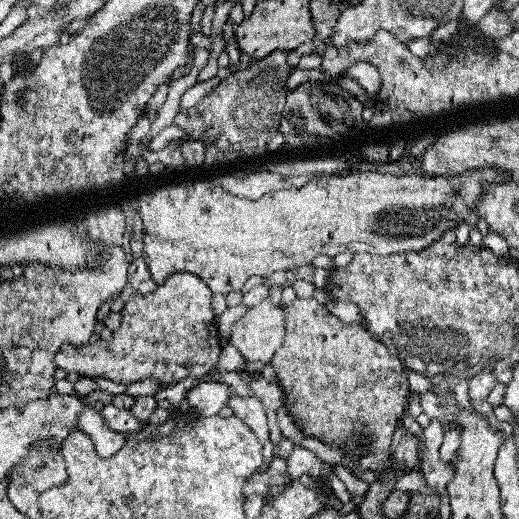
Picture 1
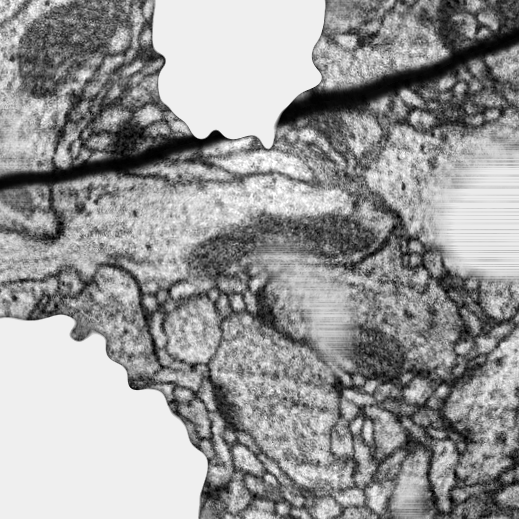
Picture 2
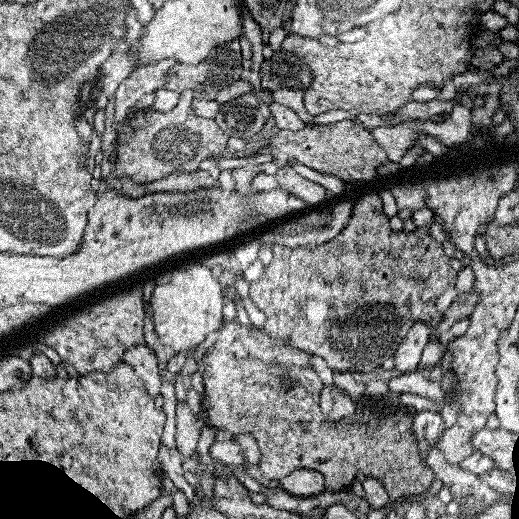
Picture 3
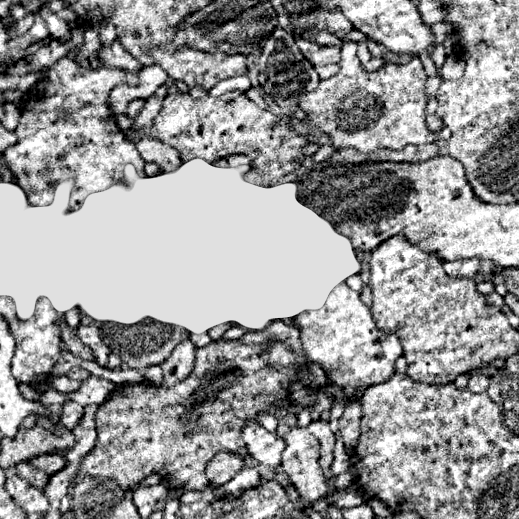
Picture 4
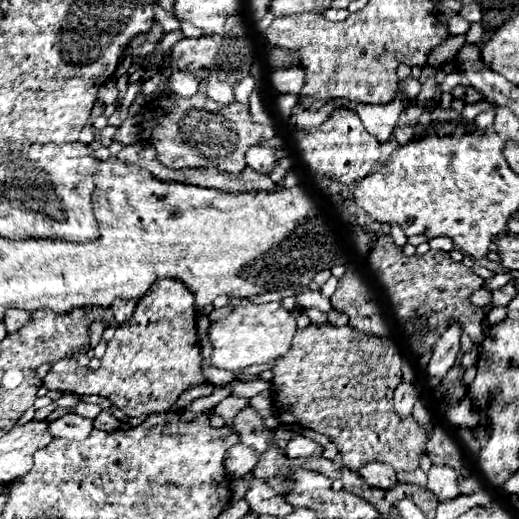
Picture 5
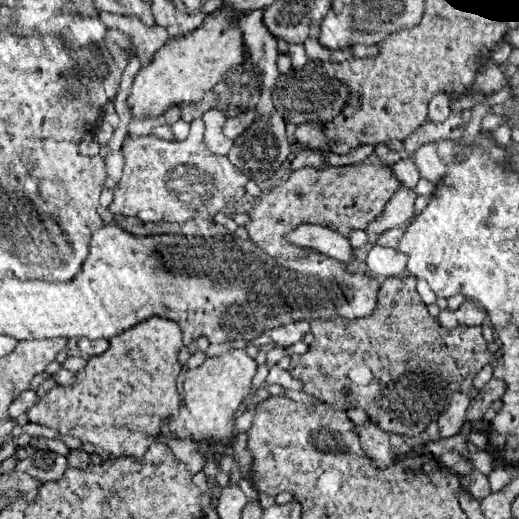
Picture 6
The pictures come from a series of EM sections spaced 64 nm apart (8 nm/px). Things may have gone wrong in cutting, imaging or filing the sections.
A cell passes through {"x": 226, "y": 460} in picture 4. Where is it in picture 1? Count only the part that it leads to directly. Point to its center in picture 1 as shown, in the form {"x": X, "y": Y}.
{"x": 394, "y": 507}

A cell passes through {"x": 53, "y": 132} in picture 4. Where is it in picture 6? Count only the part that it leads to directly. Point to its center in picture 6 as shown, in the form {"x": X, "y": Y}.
{"x": 480, "y": 237}

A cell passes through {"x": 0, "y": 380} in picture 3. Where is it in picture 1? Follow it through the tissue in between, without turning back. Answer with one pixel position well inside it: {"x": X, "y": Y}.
{"x": 120, "y": 420}

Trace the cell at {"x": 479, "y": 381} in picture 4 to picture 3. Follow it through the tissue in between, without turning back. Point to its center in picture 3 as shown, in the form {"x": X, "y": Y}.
{"x": 42, "y": 366}

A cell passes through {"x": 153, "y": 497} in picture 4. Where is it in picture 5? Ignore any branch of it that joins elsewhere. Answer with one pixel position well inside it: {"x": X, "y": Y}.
{"x": 443, "y": 483}

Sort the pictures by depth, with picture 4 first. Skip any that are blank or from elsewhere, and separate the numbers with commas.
4, 6, 3, 5, 2, 1

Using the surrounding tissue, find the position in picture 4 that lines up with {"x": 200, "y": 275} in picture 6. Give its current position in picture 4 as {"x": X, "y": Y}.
{"x": 348, "y": 203}

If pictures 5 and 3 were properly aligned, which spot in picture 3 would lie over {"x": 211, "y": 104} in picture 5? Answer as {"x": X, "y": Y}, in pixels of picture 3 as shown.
{"x": 184, "y": 121}

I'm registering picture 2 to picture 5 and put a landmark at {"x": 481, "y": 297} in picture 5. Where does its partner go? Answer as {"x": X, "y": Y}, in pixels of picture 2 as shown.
{"x": 459, "y": 343}

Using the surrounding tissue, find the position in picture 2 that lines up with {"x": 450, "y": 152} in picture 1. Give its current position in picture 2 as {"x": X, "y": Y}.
{"x": 395, "y": 170}

